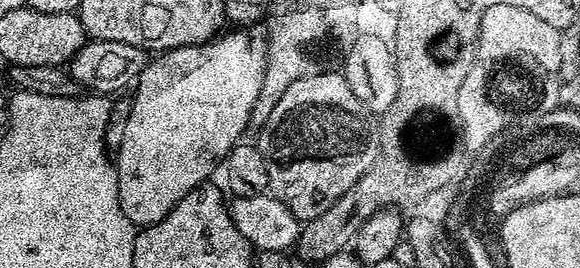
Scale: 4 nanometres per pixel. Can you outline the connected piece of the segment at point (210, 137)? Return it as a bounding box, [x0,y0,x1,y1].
[113,32,267,227]

